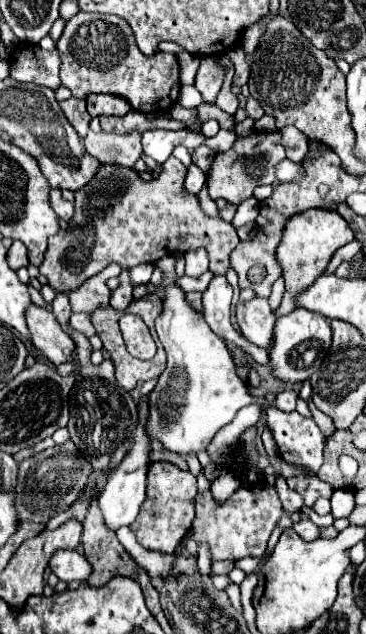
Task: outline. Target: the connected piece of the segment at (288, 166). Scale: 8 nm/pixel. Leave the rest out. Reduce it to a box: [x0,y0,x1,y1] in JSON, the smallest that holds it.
[275,159,305,183]

